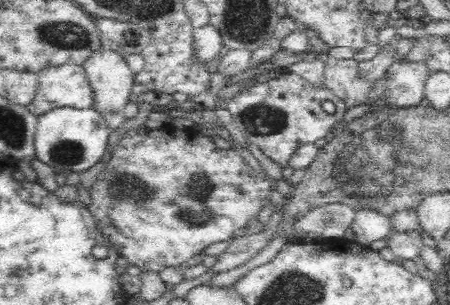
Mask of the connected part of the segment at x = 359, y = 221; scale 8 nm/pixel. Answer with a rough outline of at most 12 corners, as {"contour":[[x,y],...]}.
{"contour":[[358,209],[350,240],[362,247],[386,239],[390,220]]}

